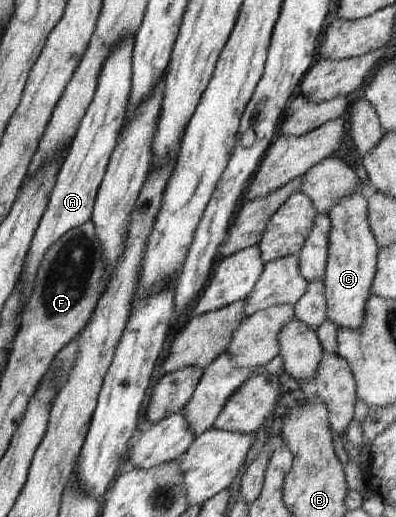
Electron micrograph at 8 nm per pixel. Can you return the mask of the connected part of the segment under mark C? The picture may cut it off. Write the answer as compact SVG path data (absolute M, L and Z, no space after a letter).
M360 183L360 189L342 198L327 213L328 219L331 221L331 230L328 236L328 257L323 279L327 303L325 314L327 319L334 322L339 329L343 327L356 329L363 324L366 302L372 295L371 285L377 270L379 247L369 226L367 200L361 192L362 187L363 185Z

